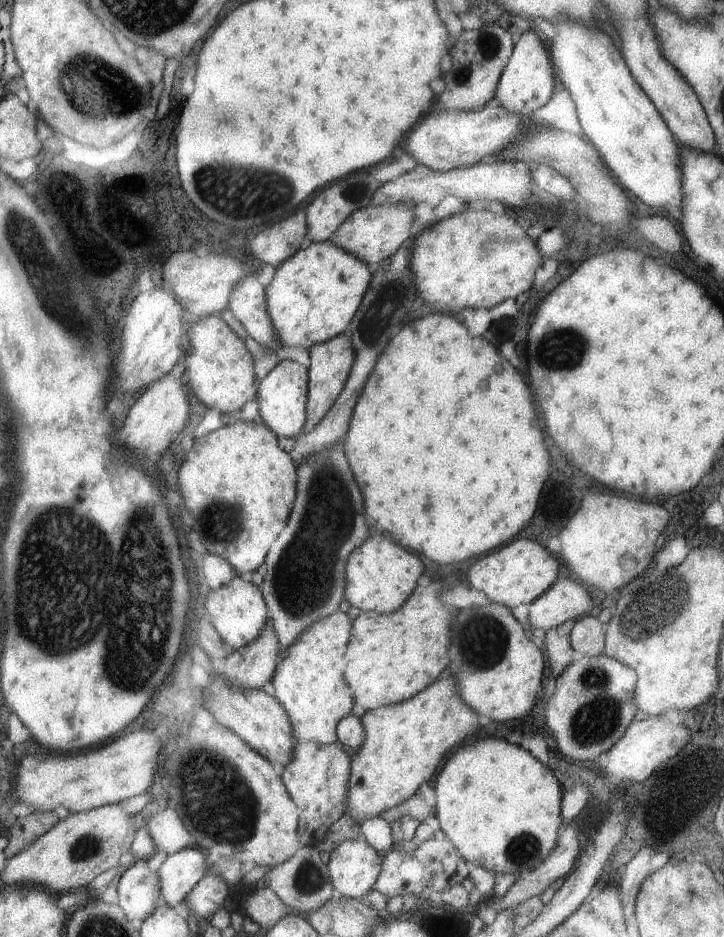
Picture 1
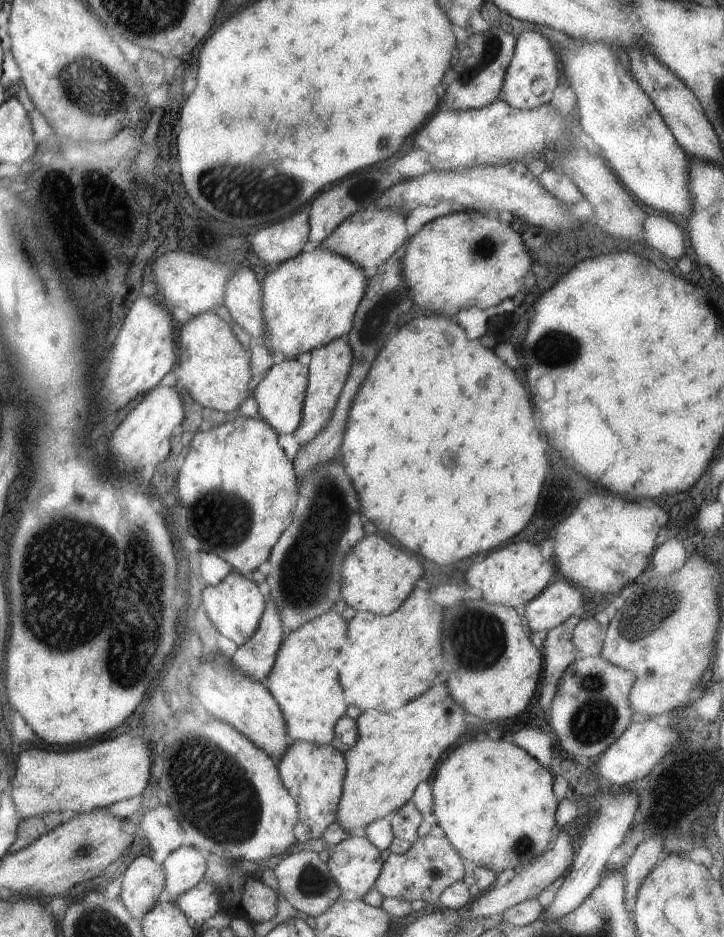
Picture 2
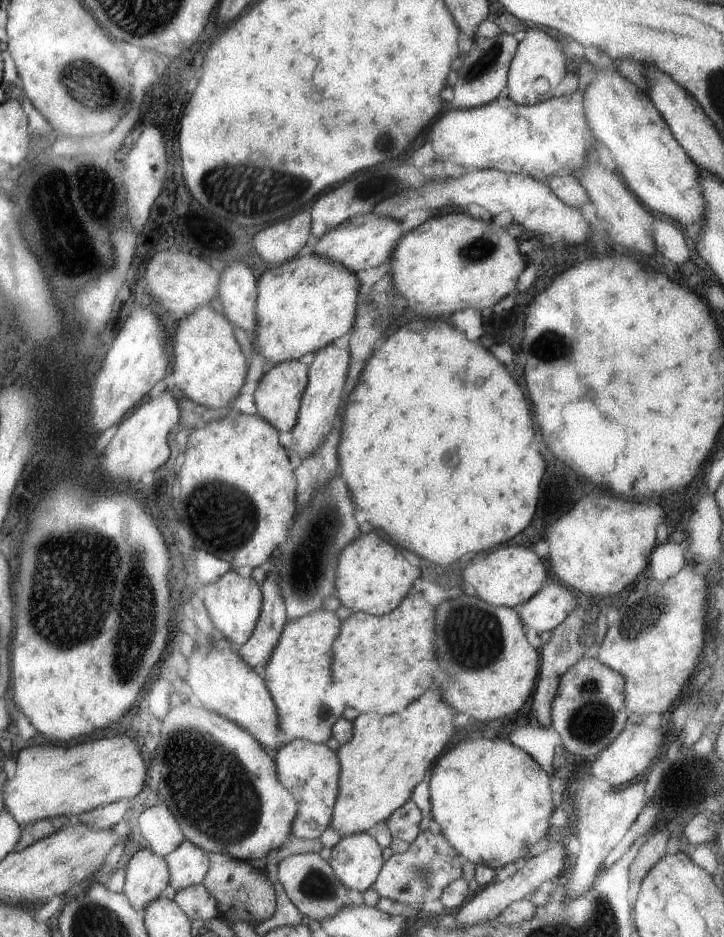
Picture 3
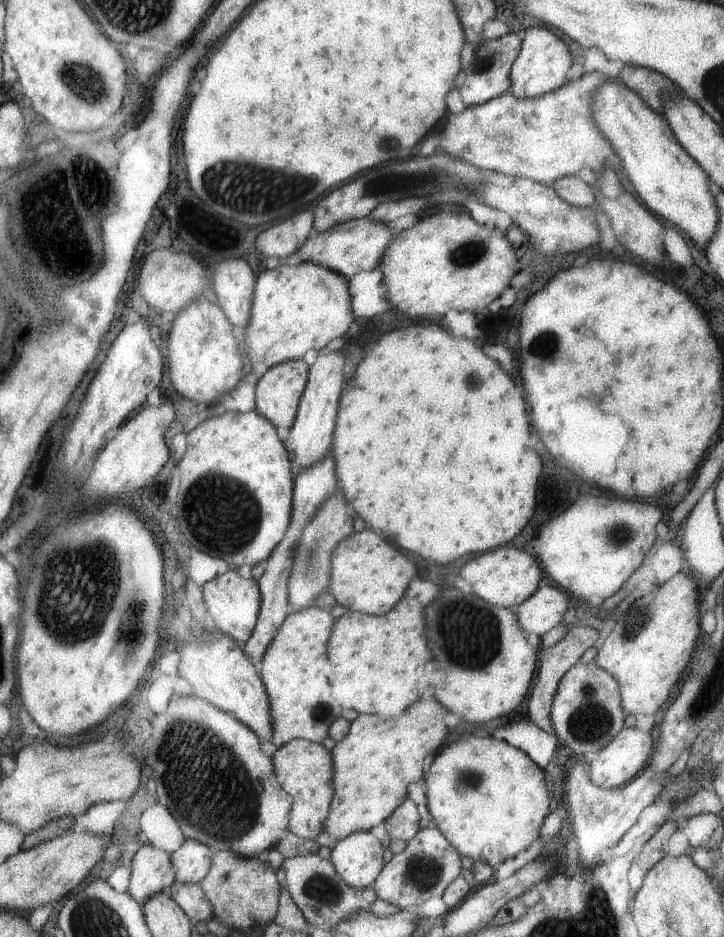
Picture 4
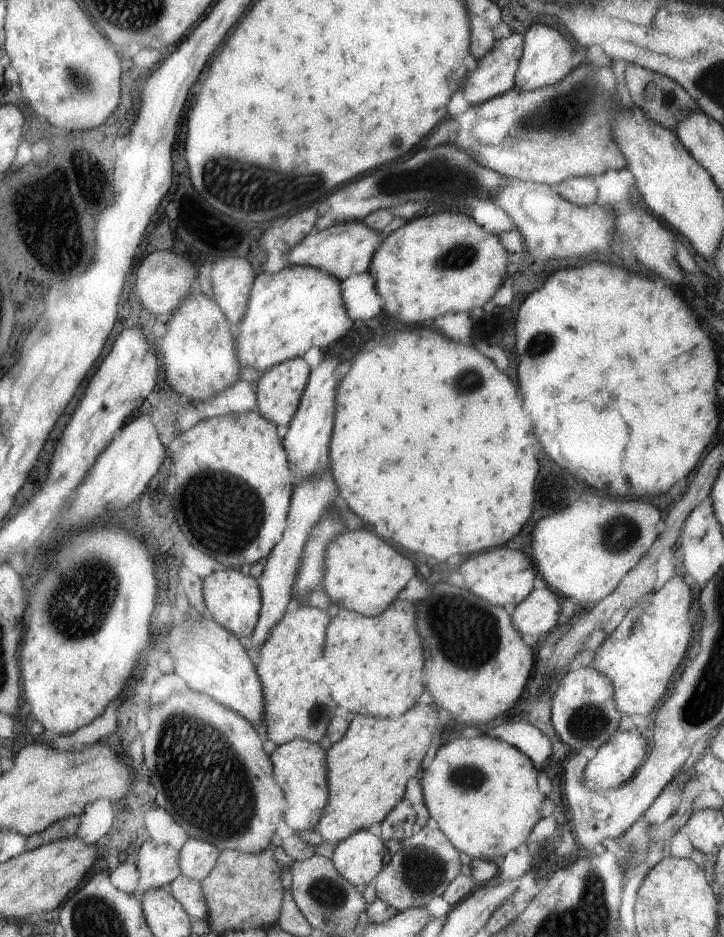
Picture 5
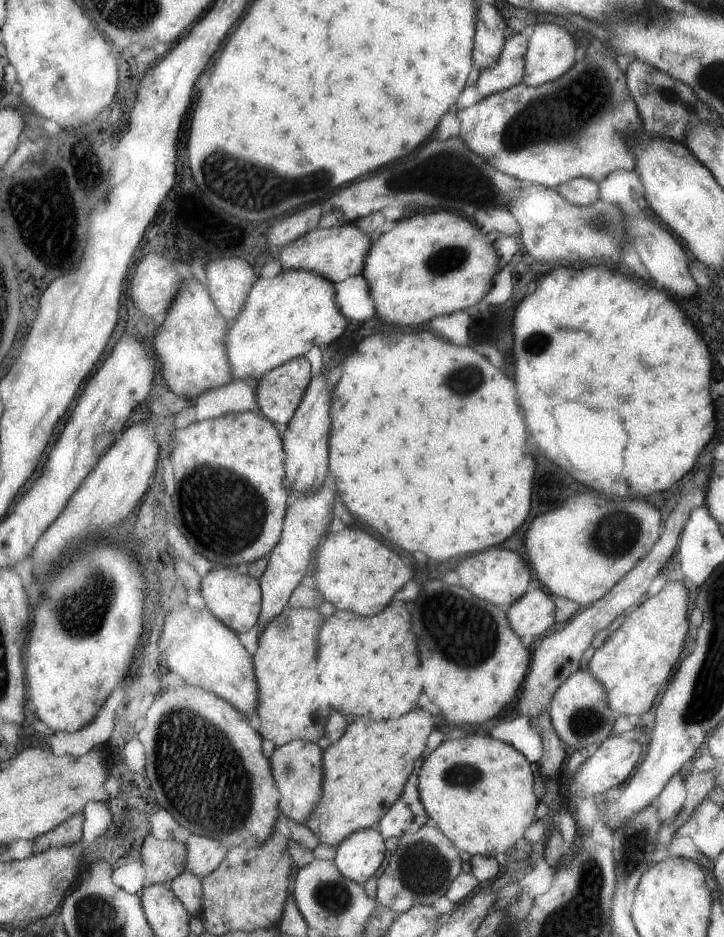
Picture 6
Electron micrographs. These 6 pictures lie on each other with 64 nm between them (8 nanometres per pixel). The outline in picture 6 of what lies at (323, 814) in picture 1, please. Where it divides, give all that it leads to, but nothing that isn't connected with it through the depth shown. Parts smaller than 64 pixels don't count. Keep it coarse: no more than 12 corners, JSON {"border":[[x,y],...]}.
{"border":[[295,740],[271,756],[281,810],[307,826],[325,792],[325,750]]}

